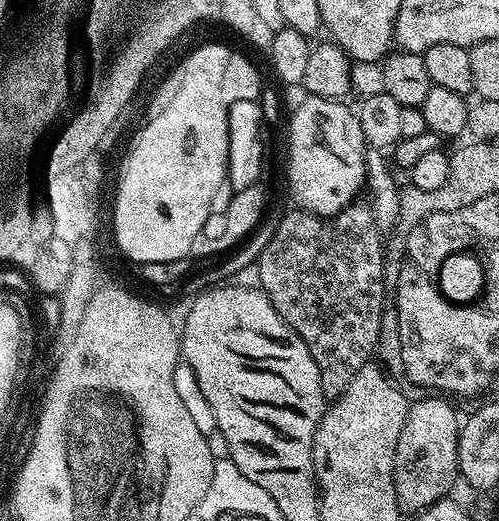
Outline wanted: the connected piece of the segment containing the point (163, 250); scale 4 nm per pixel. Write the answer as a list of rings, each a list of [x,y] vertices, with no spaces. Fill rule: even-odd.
[[[219,42],[199,46],[176,64],[168,78],[166,75],[160,81],[155,114],[149,118],[131,162],[126,164],[123,194],[118,197],[118,239],[123,241],[123,250],[129,252],[128,263],[188,257],[195,250],[196,239],[204,233],[203,225],[210,220],[219,193],[228,185],[229,122],[223,122],[223,94],[219,94],[219,86],[223,86],[223,66],[227,66],[227,49]]]

